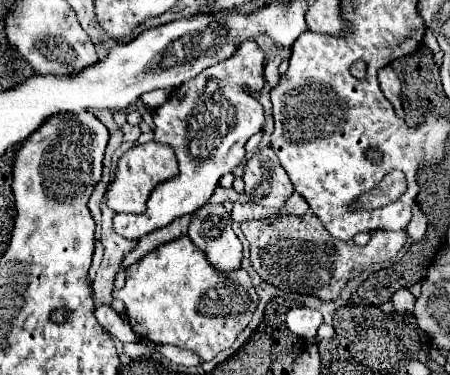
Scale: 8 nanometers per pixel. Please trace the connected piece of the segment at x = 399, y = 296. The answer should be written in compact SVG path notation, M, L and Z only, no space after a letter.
M400 289L400 291L396 291L394 297L392 297L392 303L394 303L394 307L396 307L398 313L412 313L414 301L416 301L416 299L414 299L414 295L412 295L408 289Z

